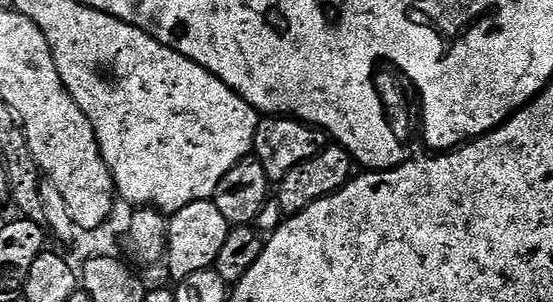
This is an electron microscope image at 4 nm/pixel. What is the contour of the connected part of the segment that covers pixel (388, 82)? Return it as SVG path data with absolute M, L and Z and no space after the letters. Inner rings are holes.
M374 57L370 61L370 89L374 89L374 97L378 97L378 109L382 109L382 121L386 121L386 129L390 129L390 137L394 137L394 145L398 145L398 165L414 165L419 159L440 159L451 157L468 143L486 141L486 137L494 137L502 125L490 125L490 129L482 129L482 133L474 133L470 137L462 137L462 141L454 141L454 145L434 145L430 141L430 121L426 121L426 93L422 93L422 85L394 61L394 57Z

